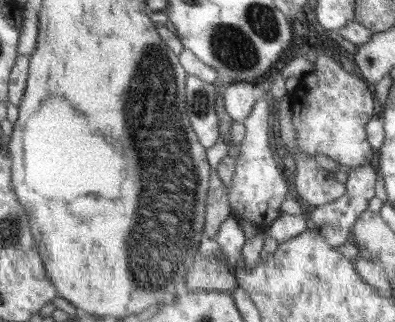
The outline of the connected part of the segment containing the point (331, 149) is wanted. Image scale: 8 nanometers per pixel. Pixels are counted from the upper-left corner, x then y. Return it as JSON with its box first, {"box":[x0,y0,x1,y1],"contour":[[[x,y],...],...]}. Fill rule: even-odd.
{"box":[290,54,375,168],"contour":[[[317,54],[314,63],[313,72],[301,78],[291,94],[290,109],[299,150],[312,157],[317,153],[328,155],[336,164],[350,168],[367,165],[375,153],[365,131],[366,121],[374,117],[374,97],[368,83],[350,75],[329,54]]]}

